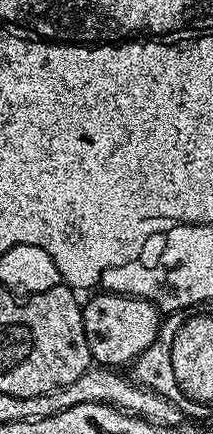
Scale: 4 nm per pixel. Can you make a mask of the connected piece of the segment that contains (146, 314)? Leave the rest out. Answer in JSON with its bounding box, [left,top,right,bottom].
[82,293,161,369]

